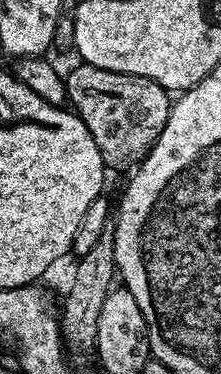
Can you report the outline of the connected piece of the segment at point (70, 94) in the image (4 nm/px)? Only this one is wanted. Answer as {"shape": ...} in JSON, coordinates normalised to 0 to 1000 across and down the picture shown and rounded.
{"shape":[[[353,166],[344,176],[285,201],[299,267],[430,366],[480,449],[597,449],[674,412],[719,356],[738,356],[774,283],[769,246],[665,206],[520,195],[407,168]]]}

